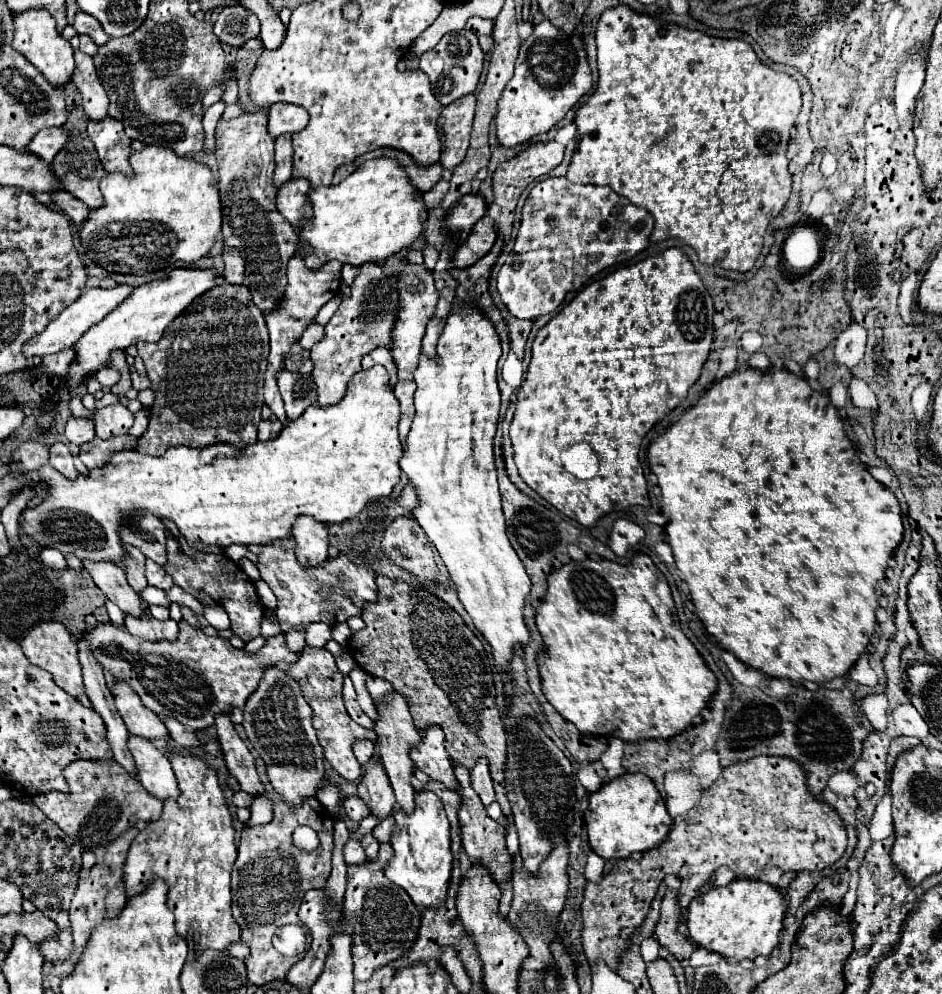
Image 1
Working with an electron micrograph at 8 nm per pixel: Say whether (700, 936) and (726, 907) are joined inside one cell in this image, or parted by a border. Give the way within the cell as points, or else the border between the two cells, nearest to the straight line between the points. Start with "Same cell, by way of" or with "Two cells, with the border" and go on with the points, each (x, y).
Same cell, by way of (727, 910)

